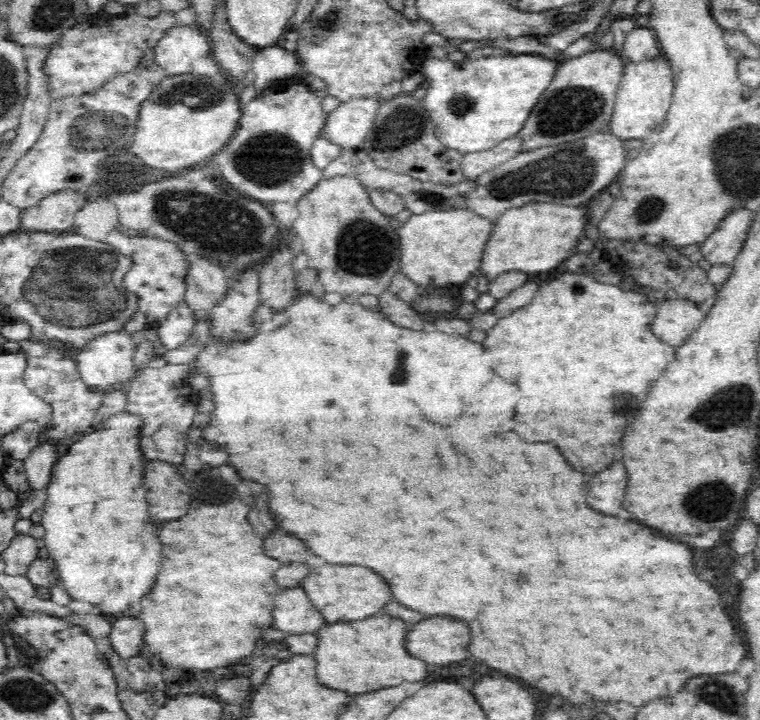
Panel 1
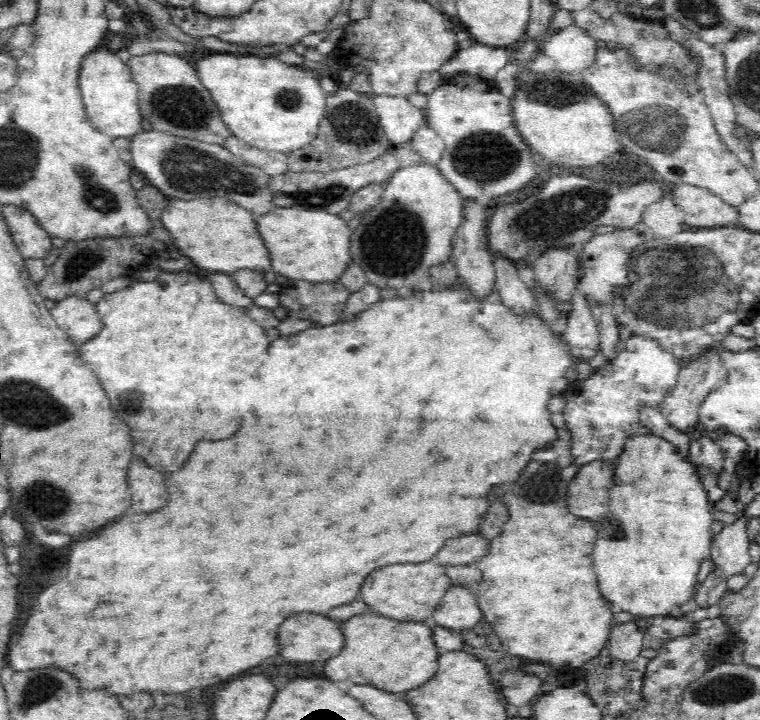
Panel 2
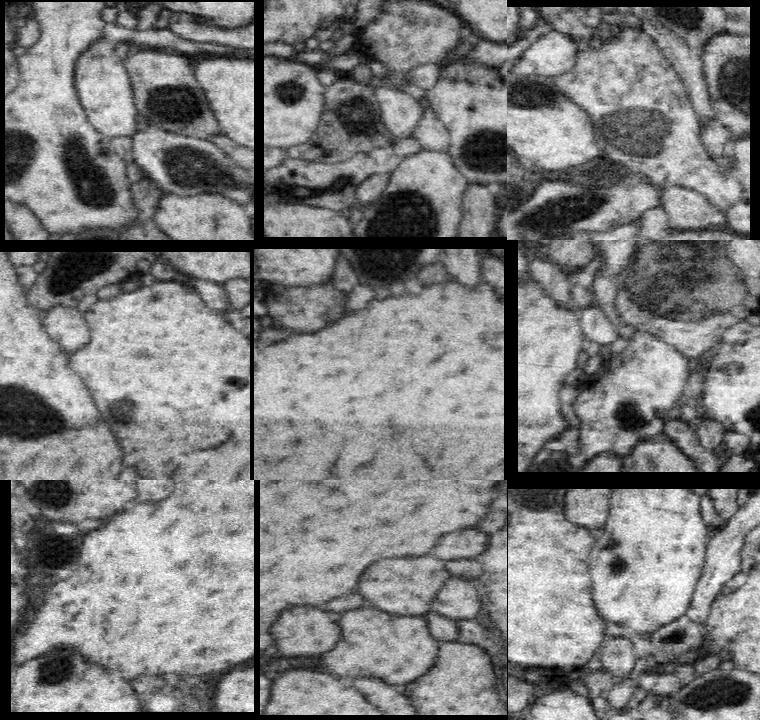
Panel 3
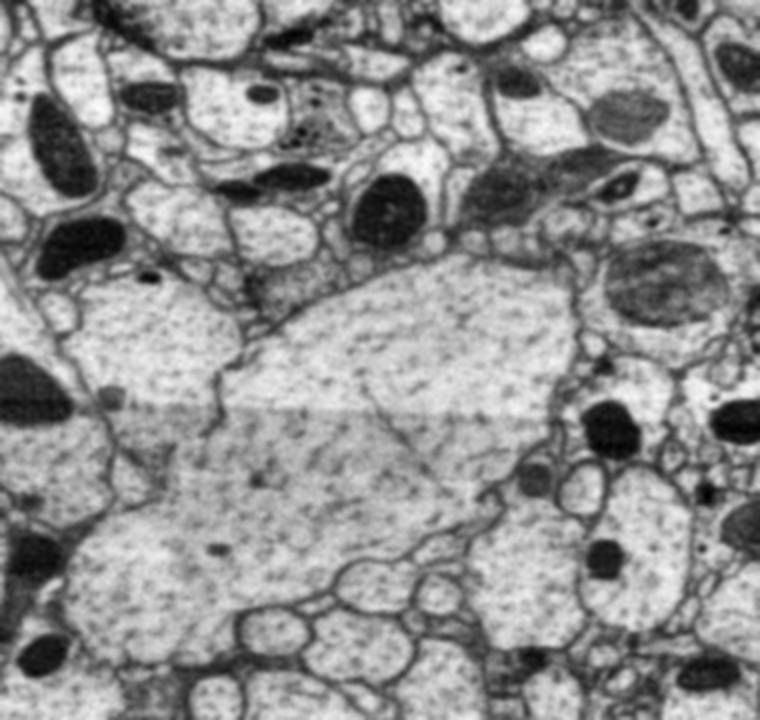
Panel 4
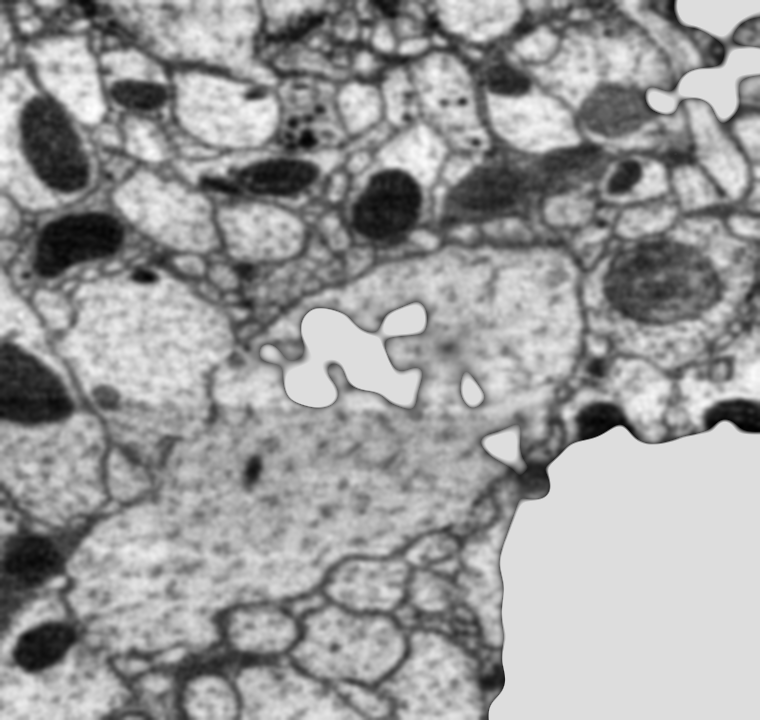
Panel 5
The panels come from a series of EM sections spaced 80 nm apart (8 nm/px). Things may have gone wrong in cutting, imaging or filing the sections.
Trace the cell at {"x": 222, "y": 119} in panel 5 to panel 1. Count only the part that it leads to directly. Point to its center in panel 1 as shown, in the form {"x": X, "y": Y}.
{"x": 476, "y": 104}

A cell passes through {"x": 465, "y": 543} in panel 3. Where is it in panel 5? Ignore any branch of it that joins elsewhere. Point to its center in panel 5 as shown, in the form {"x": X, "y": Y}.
{"x": 429, "y": 548}

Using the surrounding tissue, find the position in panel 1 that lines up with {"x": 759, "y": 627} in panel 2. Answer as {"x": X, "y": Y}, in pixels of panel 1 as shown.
{"x": 0, "y": 627}

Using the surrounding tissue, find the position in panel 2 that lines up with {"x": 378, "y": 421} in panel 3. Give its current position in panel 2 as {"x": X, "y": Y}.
{"x": 381, "y": 413}

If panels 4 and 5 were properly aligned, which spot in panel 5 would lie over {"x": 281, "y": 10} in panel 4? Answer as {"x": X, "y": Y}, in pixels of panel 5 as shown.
{"x": 281, "y": 10}

